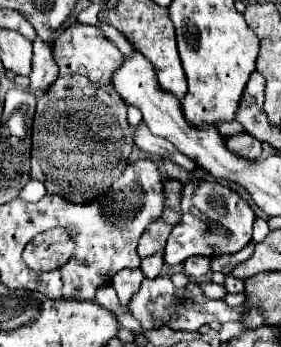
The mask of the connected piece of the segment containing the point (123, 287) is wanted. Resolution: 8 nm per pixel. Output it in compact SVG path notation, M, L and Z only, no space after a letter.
M120 270L114 278L112 278L112 286L118 292L120 304L128 304L130 298L138 292L140 282L144 280L140 270Z

